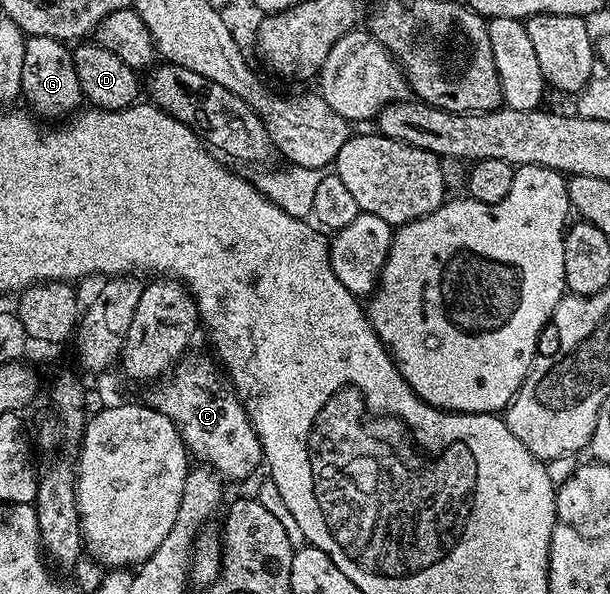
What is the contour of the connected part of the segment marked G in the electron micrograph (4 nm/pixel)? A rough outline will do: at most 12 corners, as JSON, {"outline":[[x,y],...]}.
{"outline":[[27,37],[21,97],[65,119],[83,105],[67,43]]}

